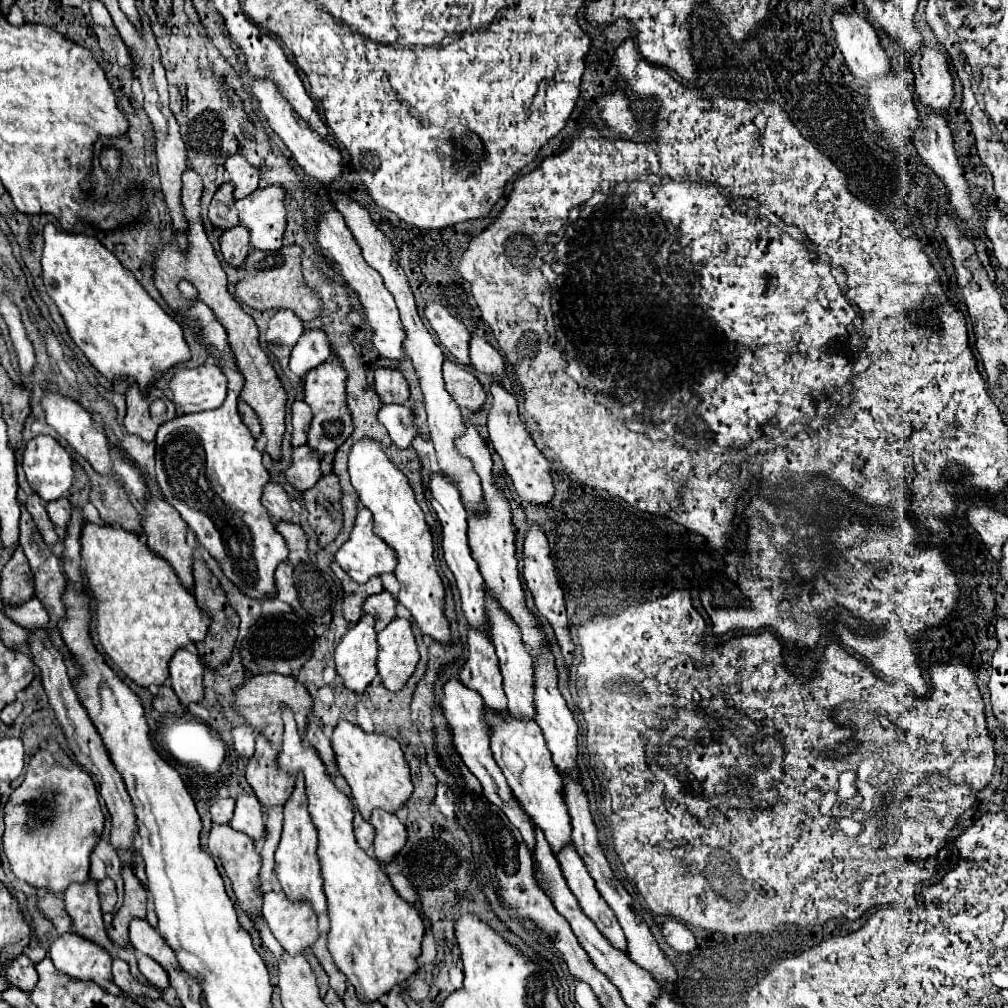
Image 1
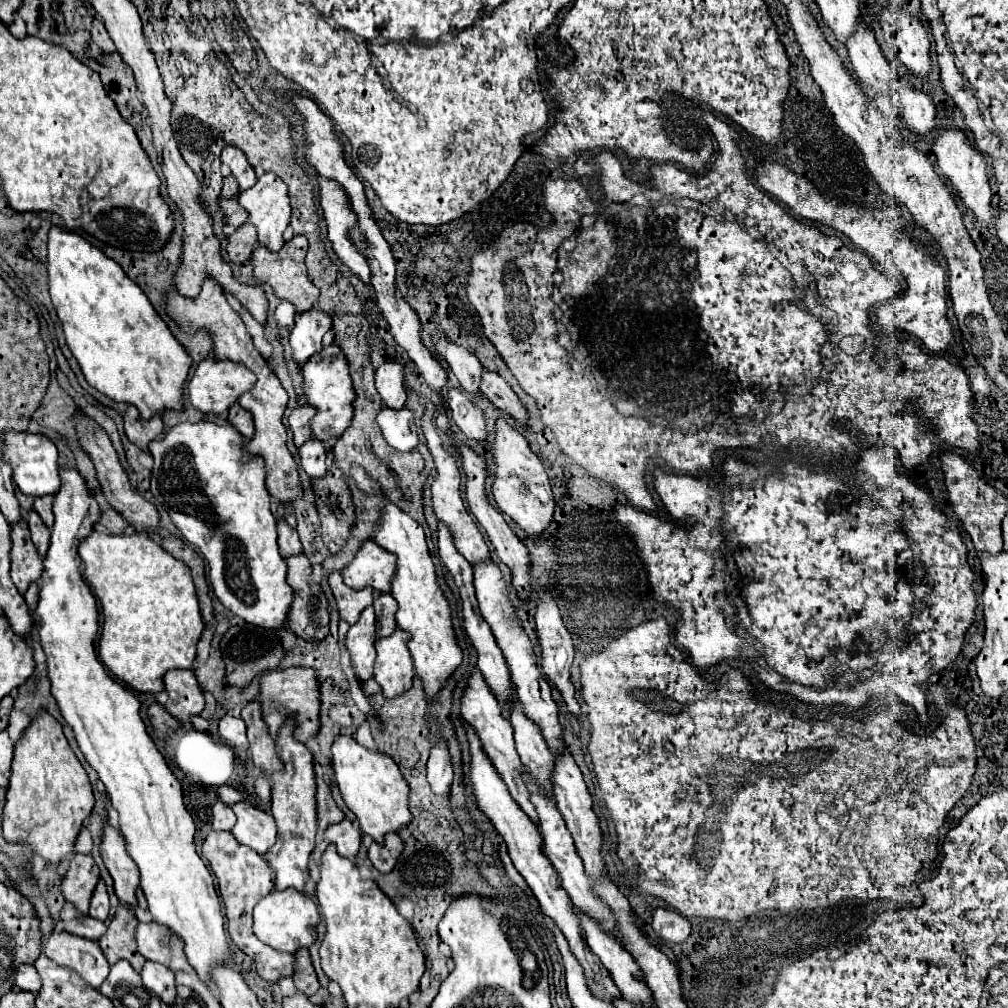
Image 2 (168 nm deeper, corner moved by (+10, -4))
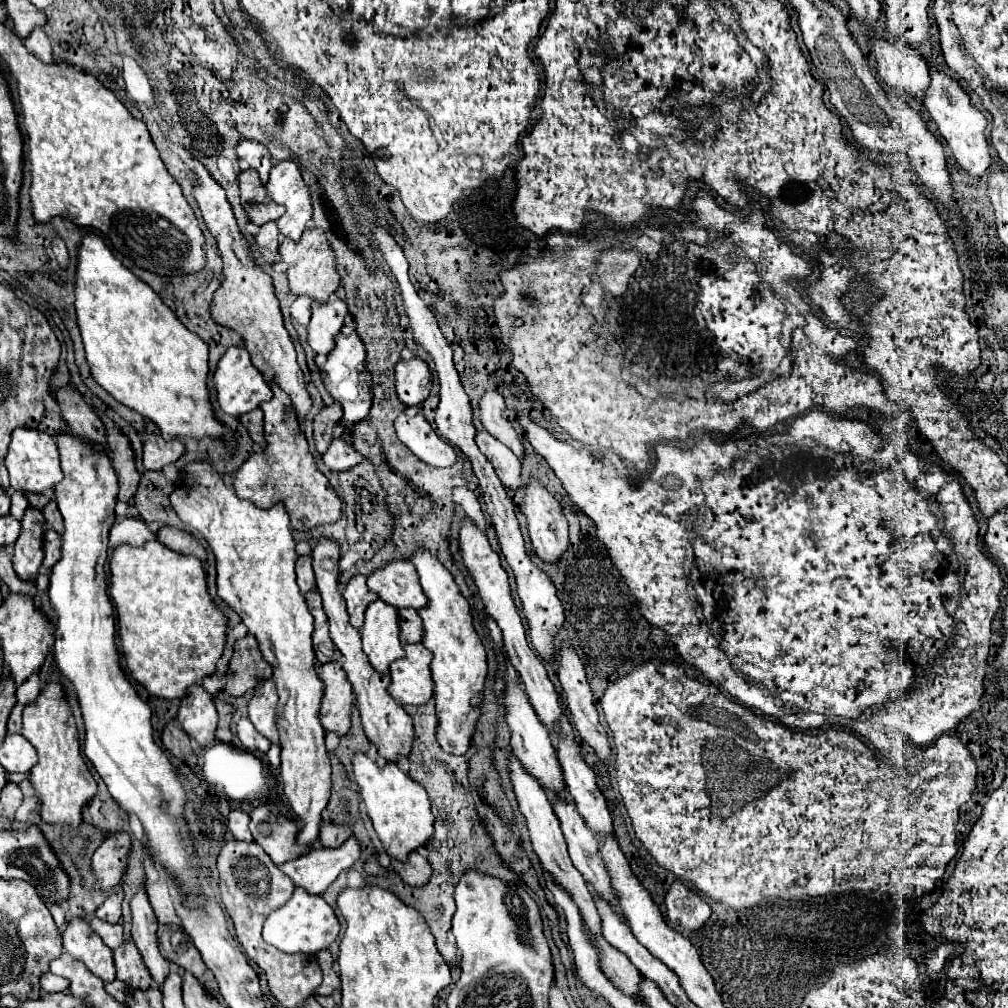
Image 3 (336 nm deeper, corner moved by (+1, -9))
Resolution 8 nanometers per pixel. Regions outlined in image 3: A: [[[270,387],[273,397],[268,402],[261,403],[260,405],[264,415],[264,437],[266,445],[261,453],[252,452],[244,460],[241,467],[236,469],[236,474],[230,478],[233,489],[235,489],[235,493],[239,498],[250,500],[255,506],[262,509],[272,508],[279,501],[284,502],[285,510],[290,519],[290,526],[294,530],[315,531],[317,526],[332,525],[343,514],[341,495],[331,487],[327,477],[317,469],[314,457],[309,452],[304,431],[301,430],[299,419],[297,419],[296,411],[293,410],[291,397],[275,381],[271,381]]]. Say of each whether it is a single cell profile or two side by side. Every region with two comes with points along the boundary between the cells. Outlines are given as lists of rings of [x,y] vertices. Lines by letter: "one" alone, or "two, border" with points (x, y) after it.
A: one

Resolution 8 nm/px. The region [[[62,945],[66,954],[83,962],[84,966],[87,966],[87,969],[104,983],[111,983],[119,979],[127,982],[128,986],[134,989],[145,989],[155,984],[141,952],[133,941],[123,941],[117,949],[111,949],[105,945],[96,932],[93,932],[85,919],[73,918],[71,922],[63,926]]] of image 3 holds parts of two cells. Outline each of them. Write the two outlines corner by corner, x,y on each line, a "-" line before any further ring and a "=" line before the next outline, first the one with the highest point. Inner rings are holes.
73,918
62,928
62,945
66,954
83,962
104,983
116,979
114,956
101,937
88,926
88,921
=
123,941
117,949
112,949
116,979
127,982
130,988
149,988
154,980
133,941

